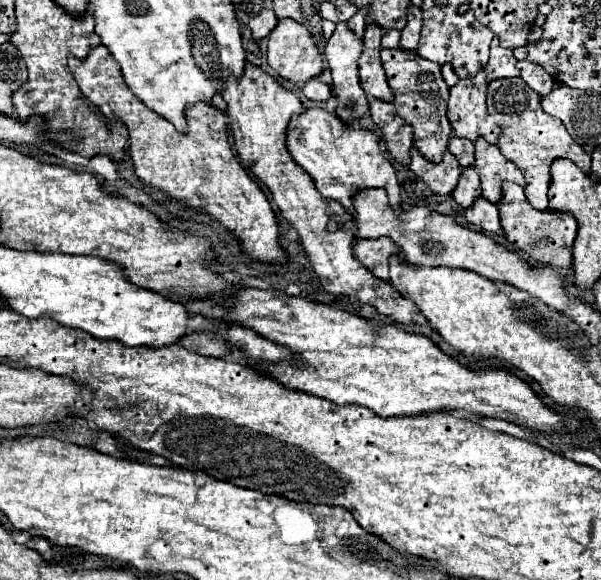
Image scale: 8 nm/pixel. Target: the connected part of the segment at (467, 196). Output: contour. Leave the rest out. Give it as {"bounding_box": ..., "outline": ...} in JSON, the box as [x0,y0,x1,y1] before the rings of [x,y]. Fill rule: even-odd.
{"bounding_box":[451,166,481,208],"outline":[[[473,166],[469,168],[463,168],[461,170],[461,178],[459,178],[459,184],[457,188],[453,190],[451,194],[455,198],[455,202],[463,208],[467,208],[469,204],[473,204],[473,200],[477,196],[481,196],[481,182],[479,182],[479,176],[475,172]]]}

